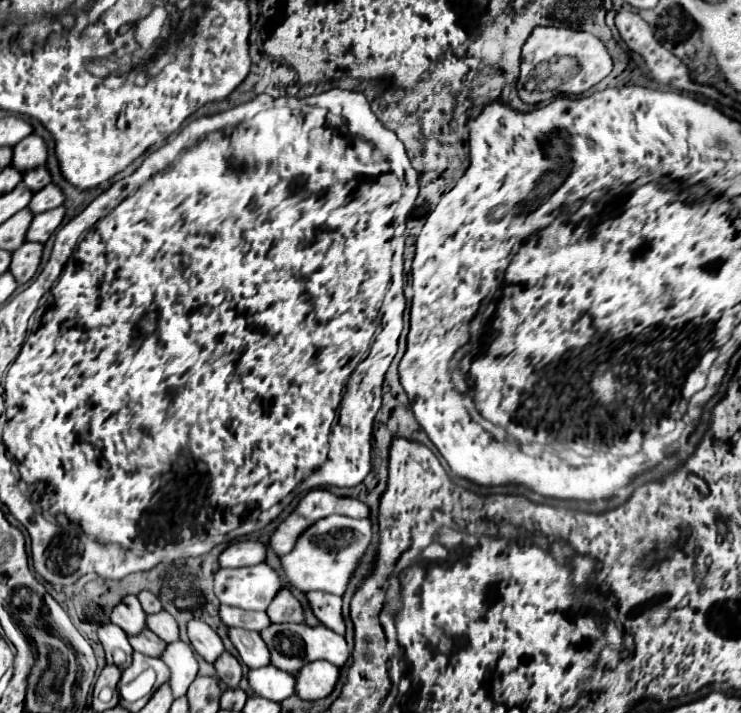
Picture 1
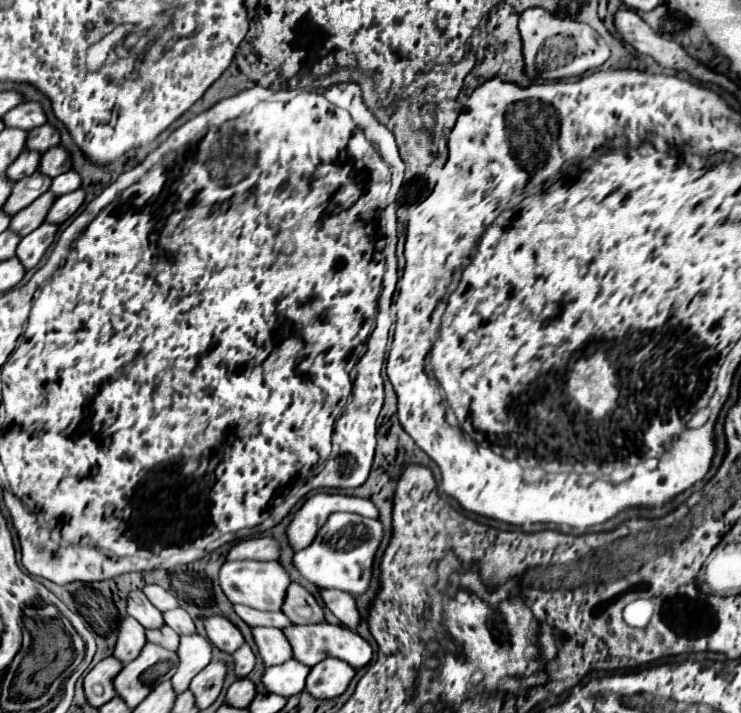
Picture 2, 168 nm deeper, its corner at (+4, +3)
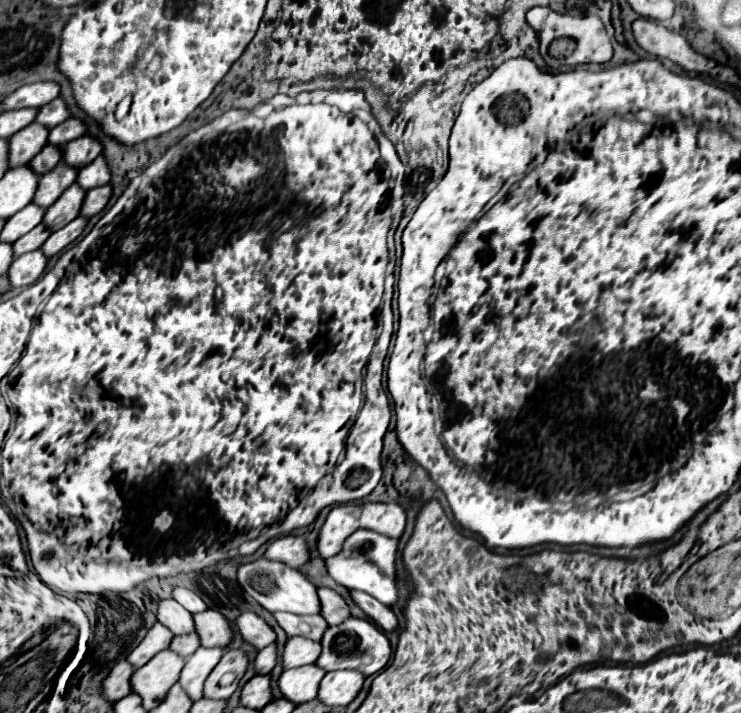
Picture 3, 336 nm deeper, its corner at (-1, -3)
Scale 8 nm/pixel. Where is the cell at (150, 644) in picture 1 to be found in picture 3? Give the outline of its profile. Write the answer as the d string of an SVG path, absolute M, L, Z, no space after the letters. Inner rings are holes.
M198 633L174 637L174 639L172 639L172 645L170 645L170 649L172 649L174 653L182 655L182 657L190 657L198 647L200 647L200 637L198 637Z

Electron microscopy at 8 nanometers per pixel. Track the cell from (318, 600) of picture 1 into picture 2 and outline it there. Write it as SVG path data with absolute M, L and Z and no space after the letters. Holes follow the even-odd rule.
M321 589L321 599L323 599L323 605L341 621L345 629L351 629L351 631L357 629L359 611L353 595L335 591L335 589Z

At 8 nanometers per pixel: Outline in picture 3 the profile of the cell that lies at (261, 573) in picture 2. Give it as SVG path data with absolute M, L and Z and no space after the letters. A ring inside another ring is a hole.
M258 559L248 565L242 565L238 571L238 583L244 587L248 595L252 595L264 609L268 611L288 611L288 613L300 613L300 615L312 615L320 613L320 599L318 599L318 587L306 579L298 569L292 569L280 561L270 559Z

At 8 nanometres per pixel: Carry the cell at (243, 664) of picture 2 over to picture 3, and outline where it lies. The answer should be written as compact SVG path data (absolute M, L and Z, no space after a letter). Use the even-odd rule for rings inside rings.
M276 643L260 649L254 661L256 673L270 673L274 667L276 667Z

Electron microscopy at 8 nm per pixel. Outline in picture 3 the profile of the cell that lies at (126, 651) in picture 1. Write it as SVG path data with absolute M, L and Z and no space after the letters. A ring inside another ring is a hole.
M156 623L148 631L148 635L142 639L142 643L128 655L128 661L132 663L134 669L146 665L156 653L160 653L160 651L164 651L164 649L170 647L172 637L174 637L174 633L168 627L164 627L162 623Z

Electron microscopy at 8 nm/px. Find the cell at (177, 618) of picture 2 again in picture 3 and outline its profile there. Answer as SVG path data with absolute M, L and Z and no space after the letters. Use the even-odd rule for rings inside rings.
M208 609L204 613L194 615L196 633L200 635L200 643L204 647L228 647L234 641L234 627L232 623L214 609Z

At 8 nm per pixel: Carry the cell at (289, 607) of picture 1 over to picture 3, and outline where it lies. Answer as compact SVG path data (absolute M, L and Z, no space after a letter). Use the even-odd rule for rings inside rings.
M320 587L320 601L322 601L322 615L324 619L328 619L330 625L340 625L344 619L350 617L350 605L348 605L348 597L340 595L338 591L330 589L330 587Z

